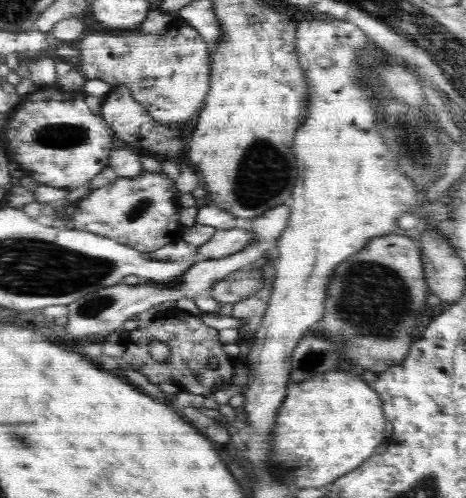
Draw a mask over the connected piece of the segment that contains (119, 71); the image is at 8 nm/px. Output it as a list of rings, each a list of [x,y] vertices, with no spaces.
[[[182,19],[170,22],[162,34],[148,35],[105,35],[102,33],[86,33],[80,44],[80,59],[78,67],[87,80],[99,79],[112,87],[124,86],[132,93],[132,98],[149,111],[148,115],[157,123],[174,127],[188,121],[196,115],[209,93],[211,85],[210,66],[212,51],[200,36],[198,31],[186,24]]]

